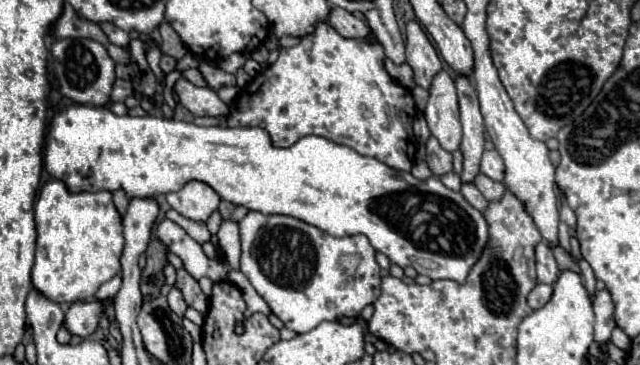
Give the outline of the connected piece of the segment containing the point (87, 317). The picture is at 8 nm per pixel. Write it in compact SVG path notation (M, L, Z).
M78 301L72 303L66 311L64 325L72 335L88 337L98 327L98 319L102 317L102 303L100 301Z

